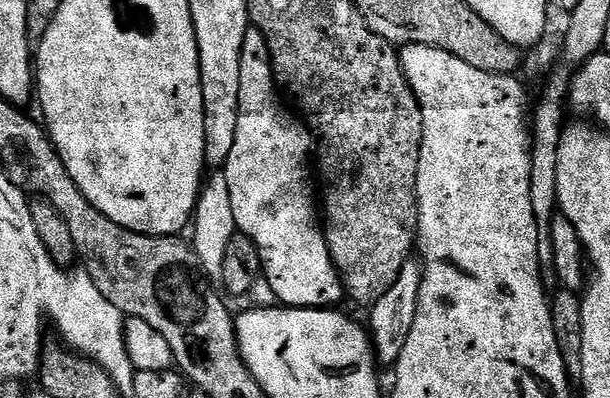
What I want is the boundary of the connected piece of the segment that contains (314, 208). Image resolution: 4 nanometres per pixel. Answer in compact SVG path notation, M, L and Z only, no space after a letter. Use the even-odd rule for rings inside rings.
M250 27L246 31L246 39L242 39L238 131L234 131L234 147L222 170L226 175L226 187L230 187L230 207L234 207L234 223L237 230L249 237L254 247L258 247L262 277L274 289L276 300L281 306L293 309L330 309L339 306L340 300L345 300L346 290L340 280L340 272L332 262L322 228L322 217L318 212L318 189L314 184L314 138L307 124L291 108L288 110L280 102L279 96L281 94L272 73L268 41L263 33Z

